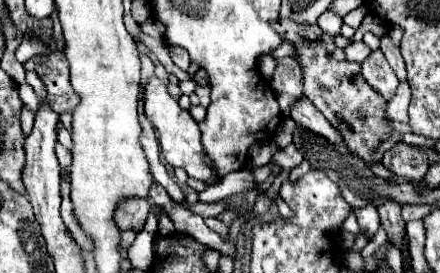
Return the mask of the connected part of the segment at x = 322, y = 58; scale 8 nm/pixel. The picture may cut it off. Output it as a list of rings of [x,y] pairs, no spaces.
[[[280,19],[276,23],[276,29],[284,35],[284,39],[290,39],[296,47],[298,47],[298,63],[304,71],[304,95],[314,103],[314,107],[336,127],[340,129],[340,133],[344,135],[344,141],[348,145],[348,149],[358,155],[364,161],[380,161],[382,155],[392,149],[392,143],[400,141],[400,135],[396,131],[392,131],[386,125],[386,101],[380,101],[380,97],[376,97],[376,91],[364,81],[362,73],[360,73],[360,65],[346,61],[344,51],[338,49],[334,45],[332,35],[324,33],[318,25],[296,25],[296,21],[284,21]]]

